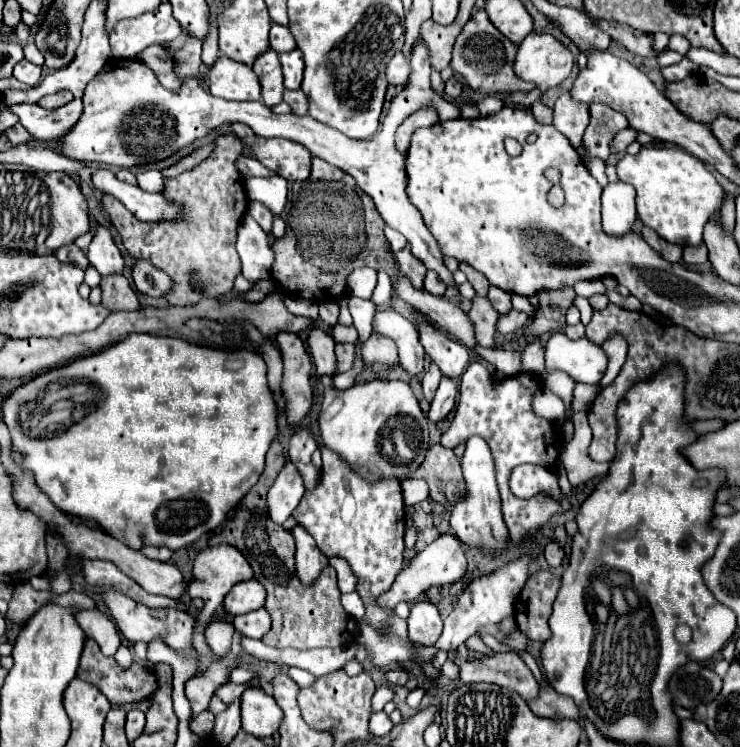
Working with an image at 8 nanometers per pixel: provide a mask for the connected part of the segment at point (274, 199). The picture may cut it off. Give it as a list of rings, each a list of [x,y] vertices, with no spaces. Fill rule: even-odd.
[[[252,177],[244,181],[244,191],[248,199],[260,201],[264,207],[272,211],[274,217],[280,217],[286,207],[286,181],[282,177]]]

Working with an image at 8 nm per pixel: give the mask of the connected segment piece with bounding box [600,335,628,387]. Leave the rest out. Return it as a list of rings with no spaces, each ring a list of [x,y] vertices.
[[[612,335],[612,337],[602,345],[602,349],[606,351],[606,357],[608,357],[608,369],[606,369],[606,373],[604,373],[602,381],[600,381],[600,387],[606,387],[606,385],[610,385],[610,383],[616,379],[616,375],[620,373],[624,361],[626,361],[626,349],[628,349],[628,345],[626,345],[626,341],[624,341],[621,335]]]

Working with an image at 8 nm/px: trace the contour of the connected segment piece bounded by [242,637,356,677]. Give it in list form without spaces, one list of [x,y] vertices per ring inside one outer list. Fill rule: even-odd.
[[[244,637],[242,645],[246,653],[272,661],[278,665],[288,665],[288,667],[300,667],[304,671],[310,671],[312,675],[320,677],[330,671],[342,669],[350,659],[356,657],[356,645],[344,647],[344,649],[308,649],[308,651],[298,651],[298,649],[276,649],[268,647],[262,641],[254,641]]]

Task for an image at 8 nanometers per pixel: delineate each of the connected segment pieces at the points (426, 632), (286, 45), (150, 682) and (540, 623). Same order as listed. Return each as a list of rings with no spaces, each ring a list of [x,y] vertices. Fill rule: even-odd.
[[[416,601],[408,617],[410,639],[420,645],[434,645],[440,637],[440,629],[442,629],[442,617],[436,605],[430,601]]]
[[[272,25],[270,29],[270,47],[276,51],[276,53],[286,53],[286,51],[292,51],[296,49],[296,41],[290,33],[288,27],[284,25]]]
[[[86,639],[86,643],[84,643],[84,651],[80,657],[80,667],[78,667],[78,679],[90,681],[92,685],[96,685],[108,697],[108,701],[116,703],[116,705],[142,701],[158,687],[152,669],[148,669],[140,663],[132,663],[128,669],[122,669],[114,661],[114,657],[104,657],[104,653],[100,653],[100,647],[92,639]]]
[[[534,571],[528,581],[524,595],[520,597],[518,611],[524,611],[526,617],[516,617],[518,627],[524,635],[532,641],[544,643],[552,633],[548,627],[548,617],[552,613],[554,599],[560,591],[562,577],[554,575],[552,571]],[[526,599],[526,601],[524,601]]]

